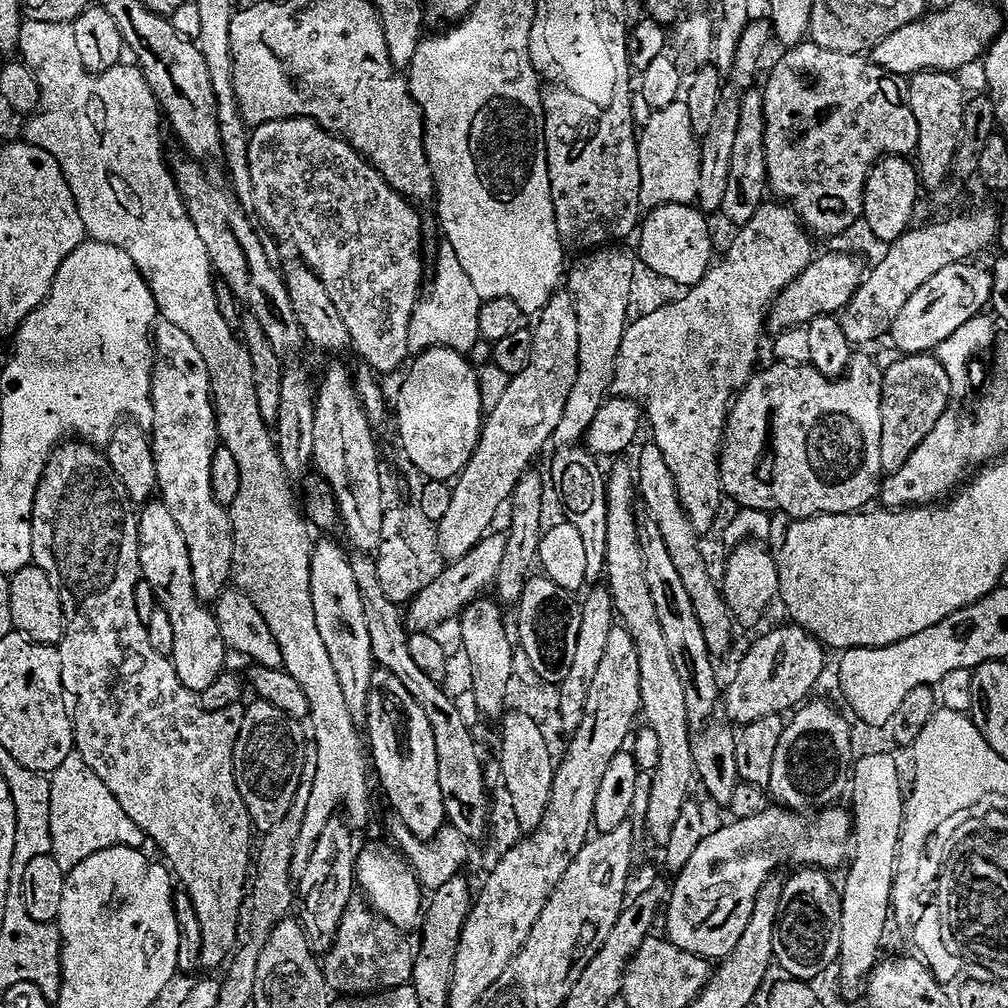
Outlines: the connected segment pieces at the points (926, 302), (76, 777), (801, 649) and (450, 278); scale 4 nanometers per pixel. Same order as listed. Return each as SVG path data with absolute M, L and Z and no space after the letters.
M965 262L947 266L946 269L939 271L903 307L898 315L897 321L892 326L890 333L891 343L905 356L923 356L935 353L957 332L966 322L970 322L973 316L979 316L991 305L992 302L992 274L986 267L975 268L975 263Z
M72 751L66 762L51 773L50 790L50 838L53 858L62 866L64 873L71 872L74 866L86 862L90 854L107 848L143 849L146 837L143 830L134 826L130 814L118 806L118 798L110 794L106 782L86 766L79 752Z
M784 624L776 628L778 629L755 642L736 676L729 686L726 686L724 711L726 710L729 721L734 720L740 723L740 726L797 709L811 697L810 692L824 672L826 650L815 636L793 624Z
M441 243L441 248L436 252L436 273L433 276L431 273L430 283L410 318L409 353L419 354L432 348L449 348L455 352L472 354L476 344L481 343L478 330L481 303L478 290L474 290L474 282L470 282L470 277L466 275L466 269L462 267L454 246Z

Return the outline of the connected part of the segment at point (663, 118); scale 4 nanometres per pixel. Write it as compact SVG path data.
M677 102L655 109L648 121L643 121L638 132L640 145L640 206L653 210L667 204L695 205L700 199L700 149L701 141L694 130L687 103Z

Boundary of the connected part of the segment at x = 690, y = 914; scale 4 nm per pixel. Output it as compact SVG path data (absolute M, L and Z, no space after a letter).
M771 806L762 814L725 823L718 834L705 836L694 858L675 877L676 885L671 885L666 905L667 939L709 962L728 957L750 924L759 891L769 877L780 872L780 864L792 863L796 870L833 870L844 855L846 860L854 836L854 816L847 807L840 807L825 807L811 820L808 814Z

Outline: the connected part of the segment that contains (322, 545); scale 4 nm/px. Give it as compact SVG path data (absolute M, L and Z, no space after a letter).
M332 540L317 541L313 547L311 562L311 597L314 601L315 622L322 642L330 653L330 663L338 674L342 695L346 698L346 710L357 726L368 723L368 699L372 679L378 667L374 650L370 646L370 630L367 629L366 612L362 605L358 582L349 553Z

